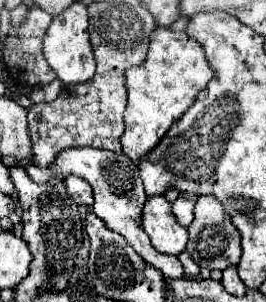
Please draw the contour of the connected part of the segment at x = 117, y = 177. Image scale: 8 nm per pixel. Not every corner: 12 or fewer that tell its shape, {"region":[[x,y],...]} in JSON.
{"region":[[77,147],[33,181],[83,177],[93,211],[165,279],[183,265],[157,253],[143,231],[147,197],[123,153]]}

